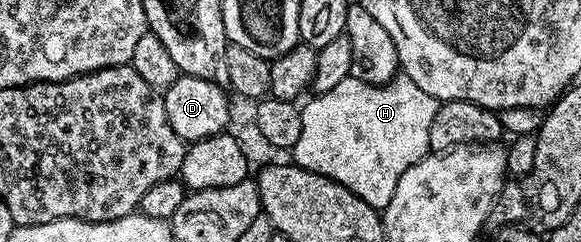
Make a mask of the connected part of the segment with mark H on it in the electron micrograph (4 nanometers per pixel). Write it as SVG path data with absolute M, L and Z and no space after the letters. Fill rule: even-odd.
M400 73L396 78L390 80L389 83L383 83L381 87L375 87L369 83L363 83L351 77L344 79L338 85L334 85L334 89L330 89L324 95L313 94L312 100L308 104L300 107L302 113L302 133L298 136L298 141L290 148L290 155L296 161L308 161L304 159L320 159L318 170L321 175L338 179L345 185L350 185L352 191L358 197L362 197L362 201L366 201L366 205L382 209L386 205L390 205L390 197L394 197L394 189L398 186L398 177L402 177L402 173L406 173L406 169L410 169L410 165L414 165L419 159L424 158L430 151L430 121L434 121L434 113L438 106L438 100L430 97L430 93L422 93L422 89L418 89L418 85L414 85L414 81L410 81L407 75Z

